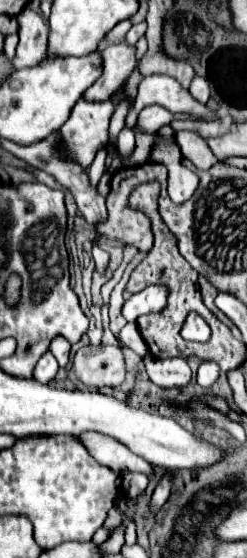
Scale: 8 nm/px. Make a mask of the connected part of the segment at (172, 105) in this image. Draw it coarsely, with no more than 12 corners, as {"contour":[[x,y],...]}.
{"contour":[[144,77],[126,127],[144,107],[162,105],[174,115],[188,113],[218,121],[218,111],[194,101],[176,79]]}

